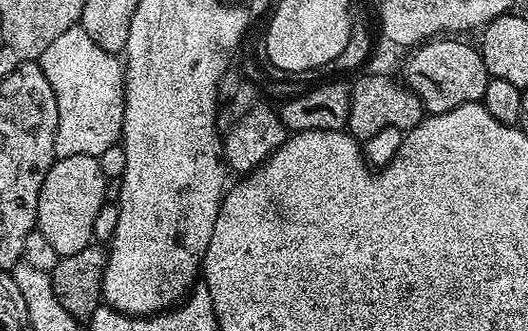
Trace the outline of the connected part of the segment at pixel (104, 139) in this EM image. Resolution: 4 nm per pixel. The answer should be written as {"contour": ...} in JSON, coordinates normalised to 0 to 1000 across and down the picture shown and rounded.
{"contour":[[[152,76],[131,85],[131,97],[116,97],[116,109],[108,109],[108,121],[100,121],[100,133],[93,133],[93,145],[85,145],[85,157],[70,178],[76,199],[81,202],[85,230],[93,242],[93,254],[100,266],[100,290],[108,290],[108,399],[104,402],[104,471],[106,477],[121,477],[123,471],[176,471],[186,477],[188,468],[203,456],[210,441],[220,438],[233,414],[233,353],[237,350],[237,199],[220,166],[199,157],[199,145],[184,145],[184,133],[176,133],[176,121],[169,121],[169,97],[161,97]]]}

